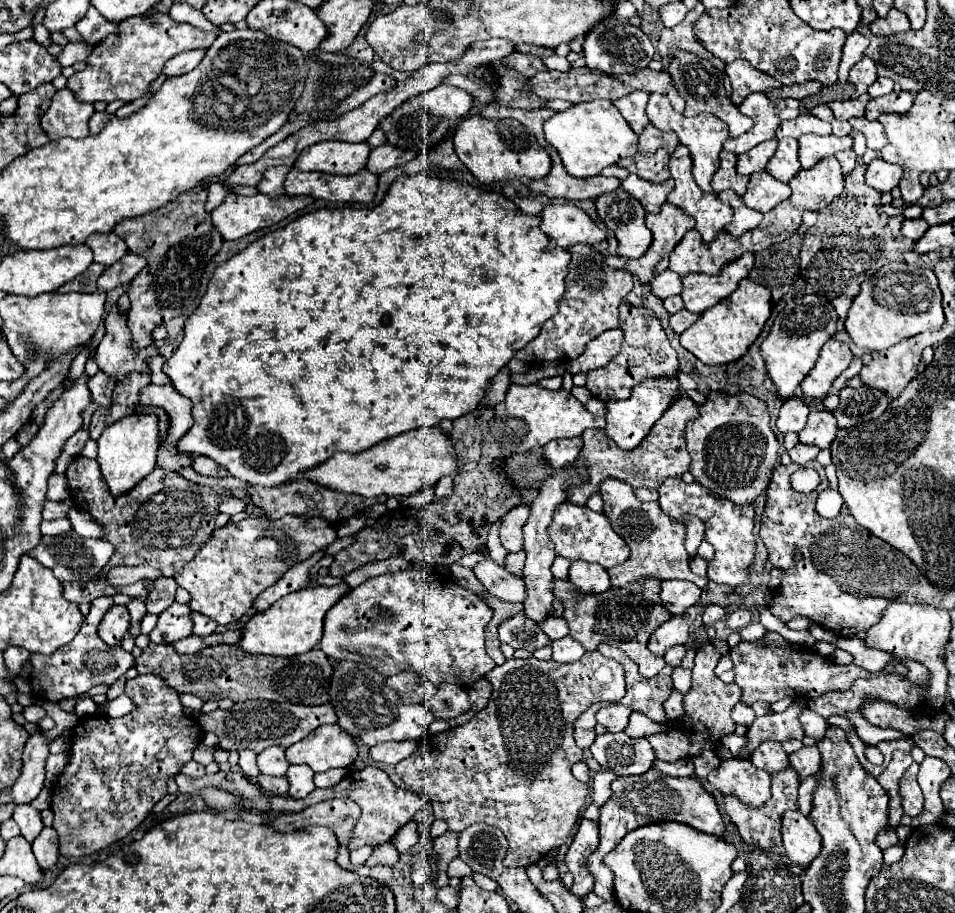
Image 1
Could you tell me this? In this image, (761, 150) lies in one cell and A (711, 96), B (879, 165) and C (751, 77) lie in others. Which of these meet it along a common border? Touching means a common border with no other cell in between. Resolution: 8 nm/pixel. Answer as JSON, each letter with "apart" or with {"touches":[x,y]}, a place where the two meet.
{"A":"apart","B":"apart","C":"apart"}

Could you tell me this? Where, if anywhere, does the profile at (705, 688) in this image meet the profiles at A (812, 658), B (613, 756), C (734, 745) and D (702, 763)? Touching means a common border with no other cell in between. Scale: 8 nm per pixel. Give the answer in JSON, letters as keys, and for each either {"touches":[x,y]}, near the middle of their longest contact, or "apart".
{"A":{"touches":[740,689]},"B":{"touches":[651,747]},"C":{"touches":[724,735]},"D":{"touches":[703,750]}}

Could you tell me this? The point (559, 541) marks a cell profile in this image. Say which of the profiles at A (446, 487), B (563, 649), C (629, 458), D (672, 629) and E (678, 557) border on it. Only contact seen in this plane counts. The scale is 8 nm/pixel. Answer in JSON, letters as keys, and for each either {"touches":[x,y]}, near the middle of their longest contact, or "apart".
{"A":"apart","B":"apart","C":{"touches":[575,503]},"D":"apart","E":{"touches":[620,536]}}

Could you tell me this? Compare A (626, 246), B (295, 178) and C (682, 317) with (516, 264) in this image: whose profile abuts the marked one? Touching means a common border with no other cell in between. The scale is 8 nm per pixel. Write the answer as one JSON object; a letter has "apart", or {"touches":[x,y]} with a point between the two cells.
{"A":"apart","B":{"touches":[361,205]},"C":"apart"}

